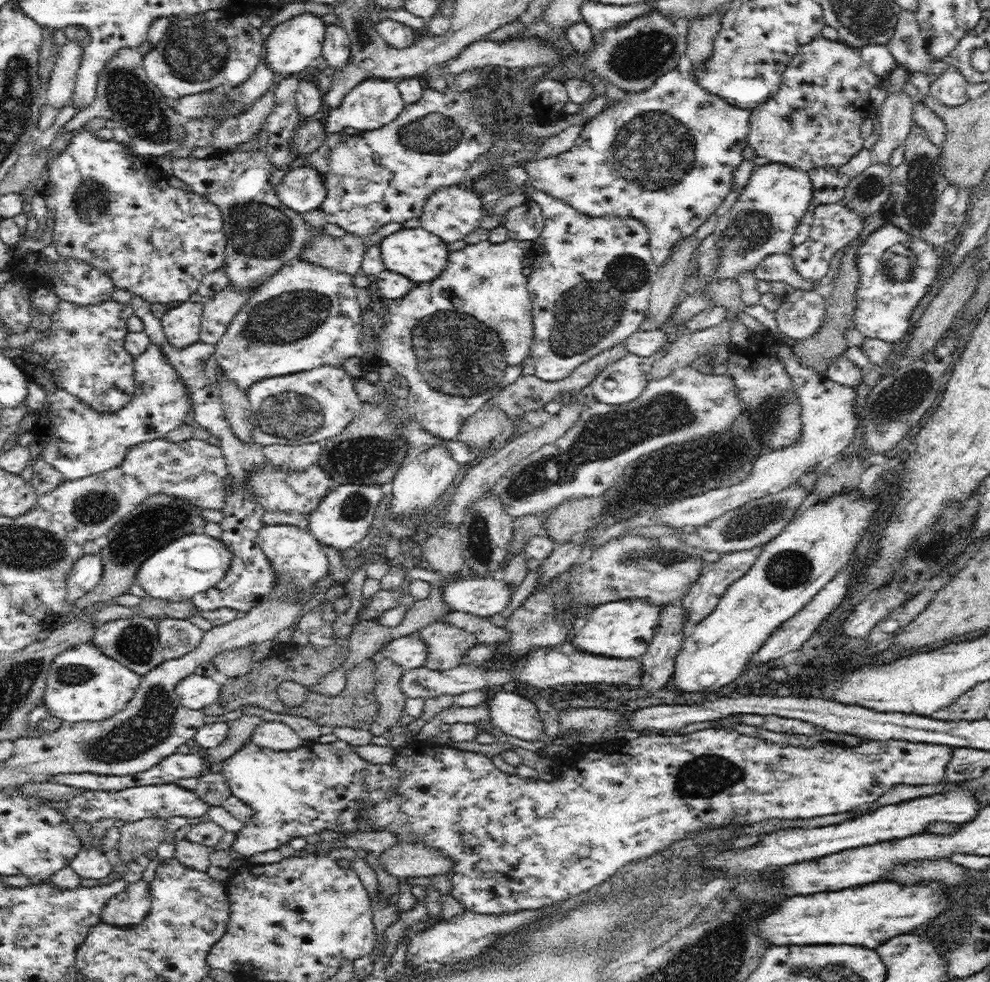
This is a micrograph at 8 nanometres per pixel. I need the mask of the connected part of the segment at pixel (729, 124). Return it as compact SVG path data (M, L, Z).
M674 69L672 72L661 76L653 84L652 88L642 93L627 93L621 101L615 100L602 113L591 118L582 131L580 138L566 152L560 153L556 157L532 158L524 164L524 167L527 169L530 186L534 186L534 188L543 190L544 192L549 192L569 202L574 208L578 209L578 212L584 212L592 216L630 217L631 219L640 221L648 231L649 247L651 248L655 262L659 266L665 262L666 256L670 254L670 248L682 236L688 236L688 234L695 232L705 219L711 213L714 213L715 209L722 202L722 199L731 192L732 171L743 161L741 152L747 146L748 116L750 116L749 109L733 107L724 101L724 99L706 93L704 89L698 88L698 85L692 81L692 77L688 73Z

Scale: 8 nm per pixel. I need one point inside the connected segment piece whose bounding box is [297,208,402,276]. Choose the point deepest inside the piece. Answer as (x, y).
(343, 254)

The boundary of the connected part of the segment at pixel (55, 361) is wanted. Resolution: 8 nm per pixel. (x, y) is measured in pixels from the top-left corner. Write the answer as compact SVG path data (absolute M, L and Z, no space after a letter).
M110 299L106 302L87 307L76 307L60 301L59 311L53 316L51 329L45 334L29 328L27 335L10 333L11 347L3 350L7 357L16 358L14 362L27 375L30 381L43 385L48 391L64 389L80 398L100 413L117 412L124 408L134 397L135 383L133 380L133 356L122 346L124 334L128 332L127 320L133 315L130 303L123 304Z

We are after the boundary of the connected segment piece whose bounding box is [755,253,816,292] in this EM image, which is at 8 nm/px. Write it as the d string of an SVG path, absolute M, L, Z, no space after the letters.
M769 254L755 268L755 278L773 282L786 282L795 289L812 292L816 288L815 280L804 278L796 268L793 258L786 254Z

